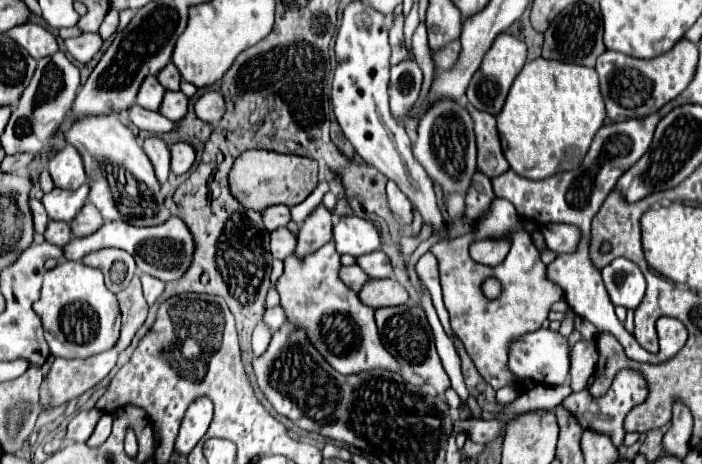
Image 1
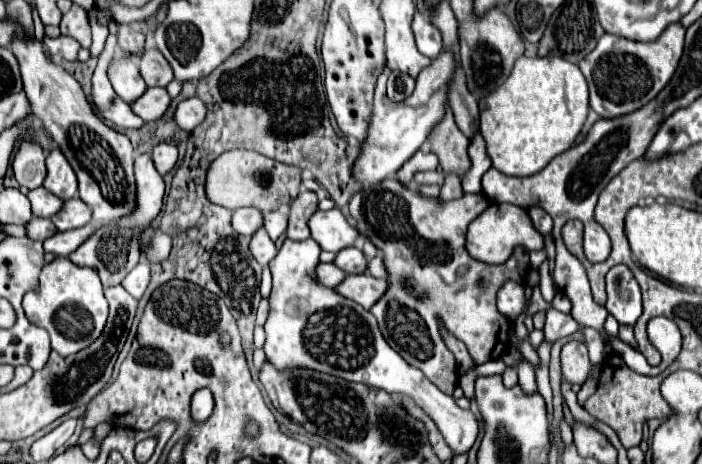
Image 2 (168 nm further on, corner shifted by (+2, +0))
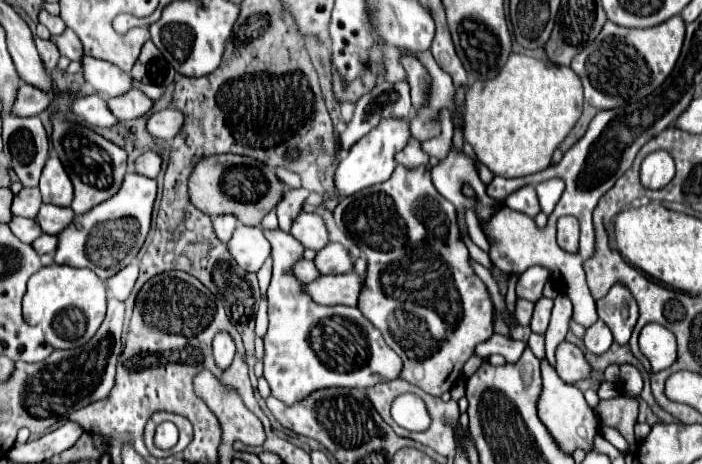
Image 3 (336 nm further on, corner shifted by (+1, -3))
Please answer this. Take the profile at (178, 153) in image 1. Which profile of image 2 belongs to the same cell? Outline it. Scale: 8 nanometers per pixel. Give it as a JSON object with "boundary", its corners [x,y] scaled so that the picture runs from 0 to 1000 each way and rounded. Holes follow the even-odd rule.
{"boundary":[[[224,310],[215,328],[221,362],[232,379],[249,362],[252,336],[255,336],[255,328],[252,328],[252,315],[246,315],[246,310]]]}

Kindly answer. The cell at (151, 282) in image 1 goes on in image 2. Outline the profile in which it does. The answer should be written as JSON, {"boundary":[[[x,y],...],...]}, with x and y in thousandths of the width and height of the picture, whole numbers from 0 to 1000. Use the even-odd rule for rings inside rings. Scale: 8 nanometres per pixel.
{"boundary":[[[201,565],[201,569],[195,569],[195,573],[178,595],[178,603],[175,603],[175,621],[178,621],[187,638],[192,638],[195,647],[201,647],[201,638],[207,634],[209,616],[212,616],[212,608],[215,608],[212,599],[215,599],[212,569]]]}

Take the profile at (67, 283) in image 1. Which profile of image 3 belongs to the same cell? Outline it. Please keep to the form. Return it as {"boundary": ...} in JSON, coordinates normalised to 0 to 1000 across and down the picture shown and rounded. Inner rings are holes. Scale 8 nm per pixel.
{"boundary":[[[97,571],[60,575],[40,606],[40,627],[31,644],[31,675],[43,700],[57,700],[66,735],[77,752],[105,752],[125,739],[140,713],[151,679],[151,619],[128,580]]]}

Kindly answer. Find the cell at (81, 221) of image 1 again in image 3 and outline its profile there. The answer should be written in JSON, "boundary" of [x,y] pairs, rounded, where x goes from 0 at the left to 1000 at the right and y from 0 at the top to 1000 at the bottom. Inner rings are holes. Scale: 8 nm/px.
{"boundary":[[[60,442],[57,459],[51,463],[57,494],[68,506],[83,506],[103,472],[105,472],[103,450],[91,450],[91,446],[80,446],[80,442]]]}

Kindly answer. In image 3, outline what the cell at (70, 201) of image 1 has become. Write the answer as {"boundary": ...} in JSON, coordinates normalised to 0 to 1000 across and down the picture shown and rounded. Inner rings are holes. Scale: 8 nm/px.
{"boundary":[[[31,403],[31,412],[23,416],[17,429],[17,459],[28,468],[51,468],[57,442],[60,442],[60,429],[57,429],[54,403],[46,403],[46,407]]]}

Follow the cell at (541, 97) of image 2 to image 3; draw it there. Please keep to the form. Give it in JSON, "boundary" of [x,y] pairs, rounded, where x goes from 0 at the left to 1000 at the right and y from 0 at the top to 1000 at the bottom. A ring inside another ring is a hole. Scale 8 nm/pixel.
{"boundary":[[[726,114],[718,149],[701,175],[678,175],[664,196],[661,300],[672,313],[678,343],[712,381],[746,381],[783,356],[783,338],[829,248],[829,179],[812,144],[792,144],[749,119]]]}

